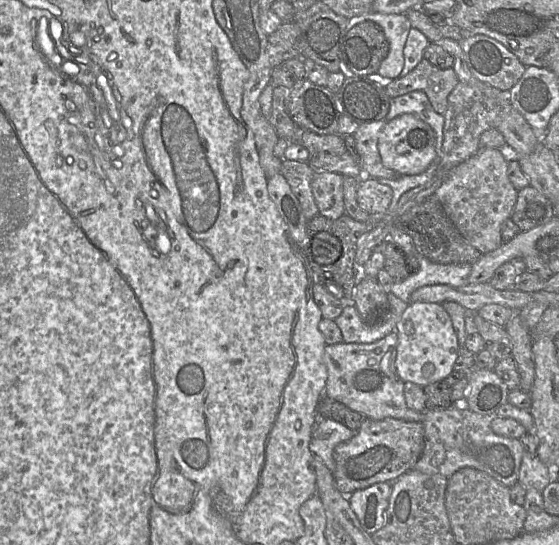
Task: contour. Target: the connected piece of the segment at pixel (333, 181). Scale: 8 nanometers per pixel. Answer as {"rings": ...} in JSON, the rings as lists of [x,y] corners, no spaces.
{"rings":[[[315,171],[312,192],[321,216],[337,219],[344,214],[343,175],[328,171]]]}

